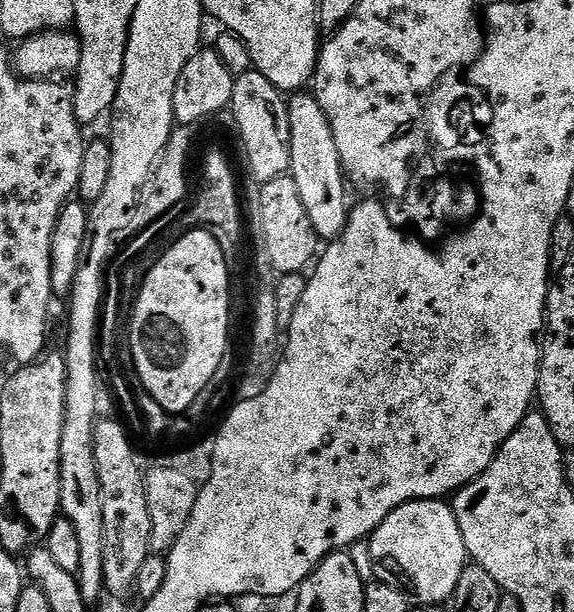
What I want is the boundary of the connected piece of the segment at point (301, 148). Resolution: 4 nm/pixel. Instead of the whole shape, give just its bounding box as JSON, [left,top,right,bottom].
[289,94,352,242]

